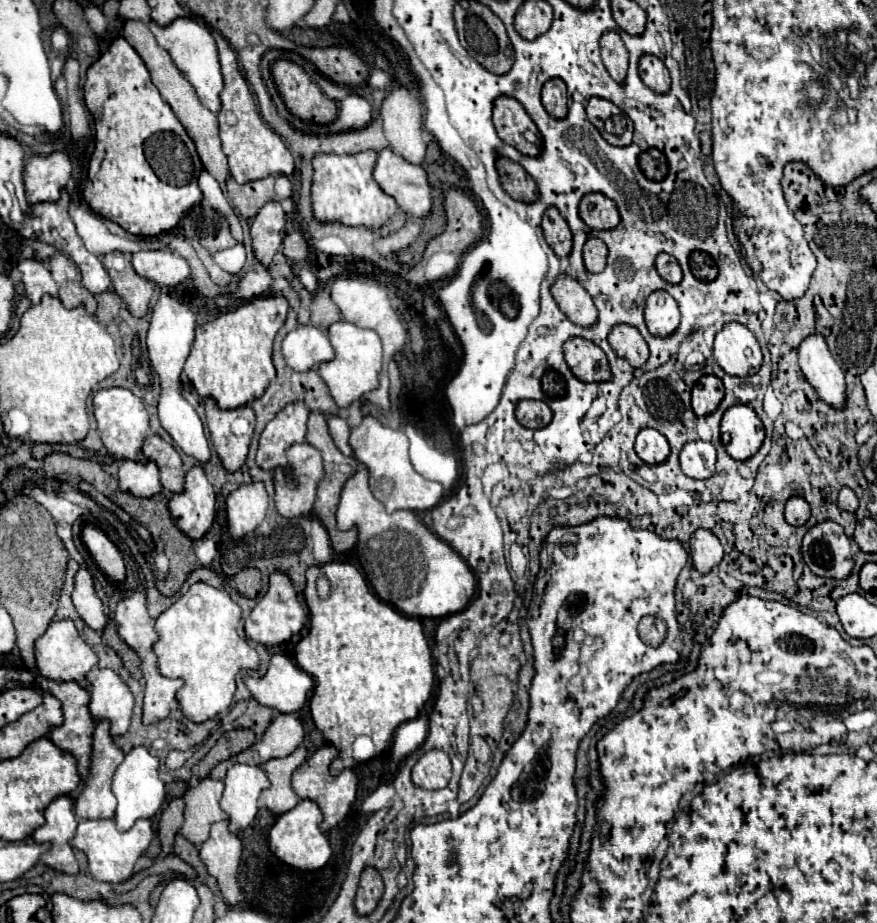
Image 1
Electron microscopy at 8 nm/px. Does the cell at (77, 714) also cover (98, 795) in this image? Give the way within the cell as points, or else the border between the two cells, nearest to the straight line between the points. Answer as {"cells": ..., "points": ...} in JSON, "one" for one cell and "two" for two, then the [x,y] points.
{"cells":"two","points":[[82,782],[88,781],[89,778],[91,757],[93,752],[93,733],[96,727],[96,720]]}

